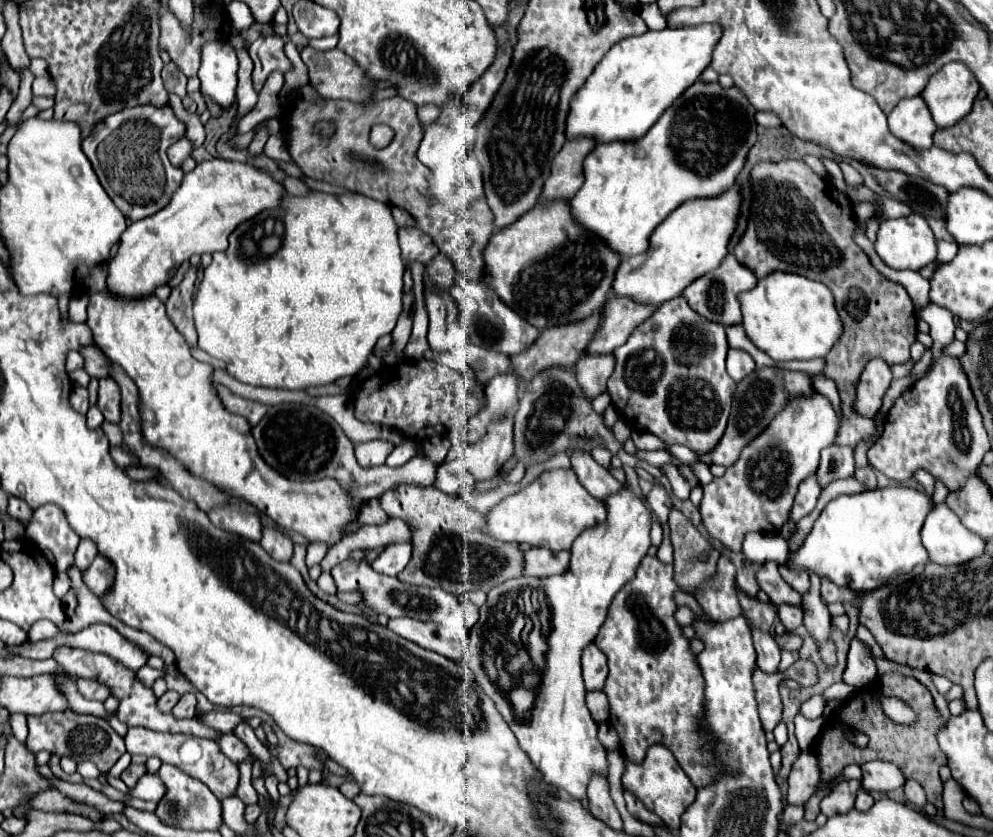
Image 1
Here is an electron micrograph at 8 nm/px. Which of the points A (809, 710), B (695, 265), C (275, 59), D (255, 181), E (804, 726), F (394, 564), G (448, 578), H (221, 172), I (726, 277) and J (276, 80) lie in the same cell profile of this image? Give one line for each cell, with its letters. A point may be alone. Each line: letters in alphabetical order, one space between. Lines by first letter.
A
B
C
D H
E
F
G
I
J

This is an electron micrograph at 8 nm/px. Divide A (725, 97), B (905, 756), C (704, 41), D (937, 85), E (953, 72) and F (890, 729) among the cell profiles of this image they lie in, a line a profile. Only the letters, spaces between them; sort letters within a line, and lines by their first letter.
A
B F
C
D E

